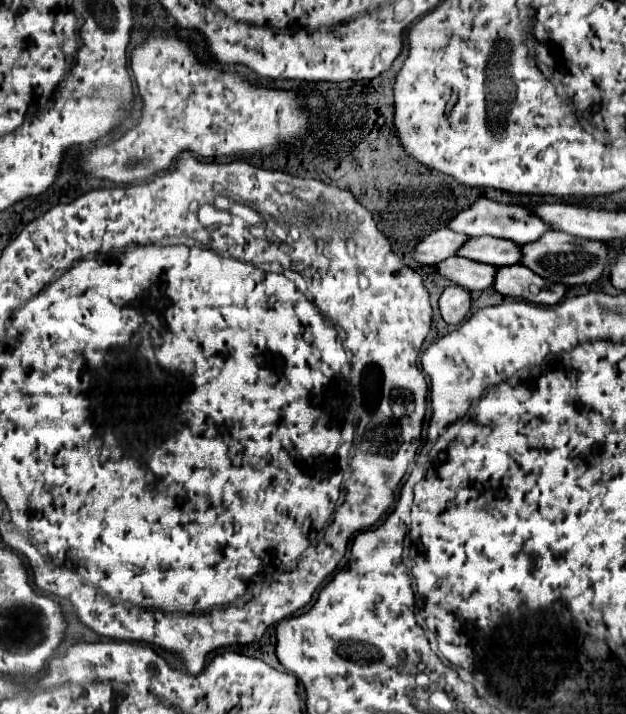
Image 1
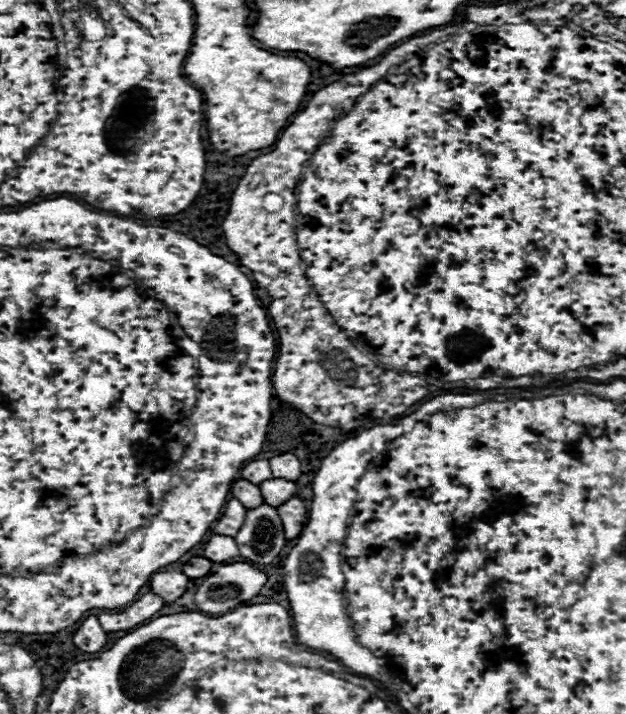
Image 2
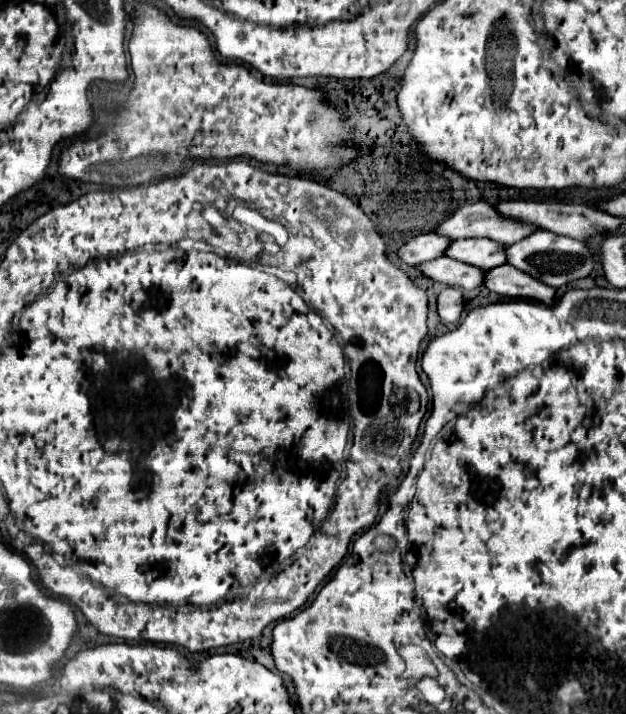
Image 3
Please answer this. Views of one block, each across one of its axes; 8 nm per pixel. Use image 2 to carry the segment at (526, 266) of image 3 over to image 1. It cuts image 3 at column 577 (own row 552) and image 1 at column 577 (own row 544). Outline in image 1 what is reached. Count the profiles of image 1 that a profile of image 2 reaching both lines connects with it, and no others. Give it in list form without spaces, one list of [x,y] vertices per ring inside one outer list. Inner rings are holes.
[[[548,230],[544,232],[542,238],[528,242],[522,246],[522,260],[518,264],[530,268],[534,274],[548,278],[558,284],[566,286],[576,286],[576,284],[590,284],[602,278],[602,272],[608,268],[608,258],[610,258],[610,246],[598,240],[584,240],[576,238],[564,232]]]

